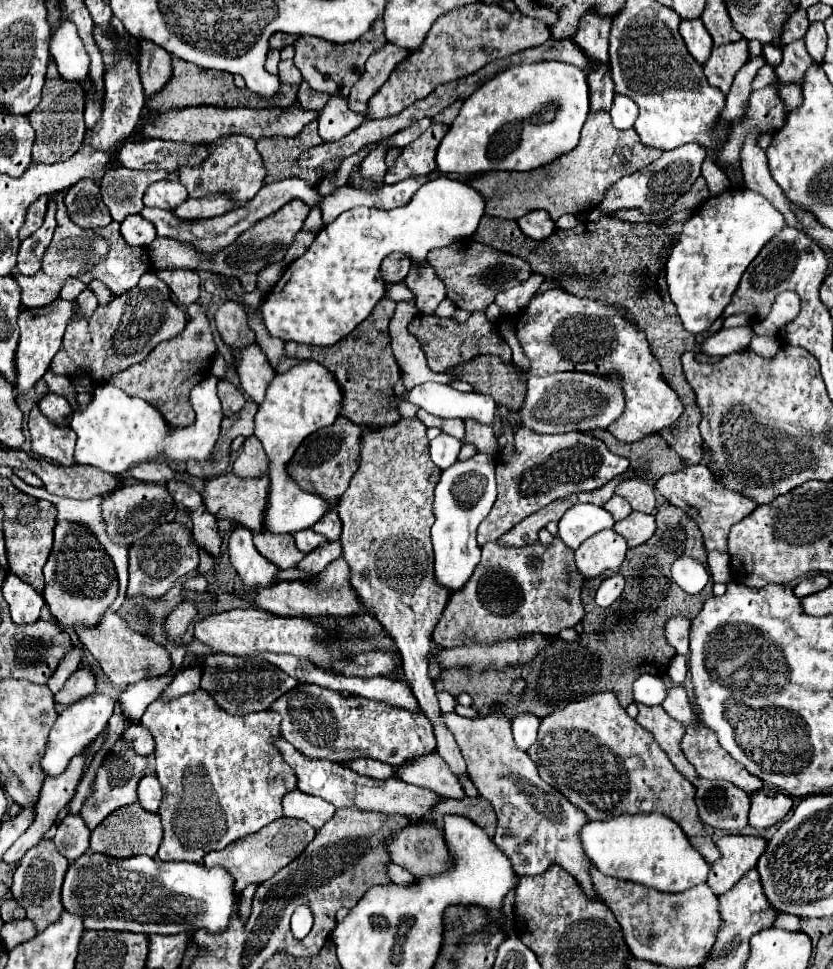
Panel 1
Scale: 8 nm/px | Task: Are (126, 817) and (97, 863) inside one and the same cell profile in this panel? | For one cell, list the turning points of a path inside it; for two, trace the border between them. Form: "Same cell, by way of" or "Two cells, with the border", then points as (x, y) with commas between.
Two cells, with the border (89, 850), (94, 853), (114, 856), (115, 858), (130, 858), (131, 856), (138, 855), (150, 856), (151, 858), (156, 857)

